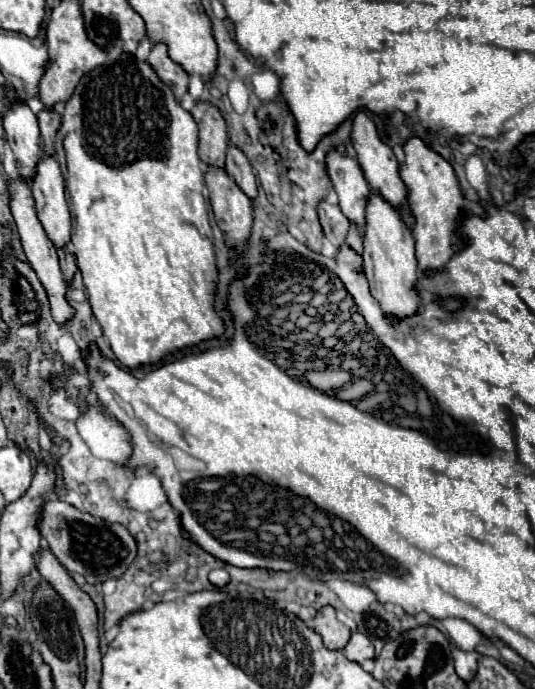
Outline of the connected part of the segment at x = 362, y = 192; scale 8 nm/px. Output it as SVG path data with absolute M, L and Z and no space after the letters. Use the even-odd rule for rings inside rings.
M334 150L328 154L326 164L328 164L328 176L340 198L340 210L350 222L356 224L360 236L364 236L364 206L368 202L370 186L358 162Z

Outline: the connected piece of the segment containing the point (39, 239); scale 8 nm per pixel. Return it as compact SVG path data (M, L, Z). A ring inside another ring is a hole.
M16 178L14 184L10 186L10 194L12 194L10 208L12 208L12 216L14 216L14 220L16 220L16 226L18 226L18 234L20 234L20 240L22 240L26 258L28 258L30 266L34 268L34 272L36 272L40 284L42 284L44 290L46 290L46 296L48 296L48 302L50 302L50 314L52 314L54 322L66 324L76 312L74 312L74 308L72 308L72 306L68 304L68 300L66 300L66 282L64 282L62 272L60 272L60 266L58 266L58 256L56 256L56 250L54 250L52 242L50 242L48 236L44 234L42 224L38 222L36 208L34 208L34 198L32 198L32 192L30 192L28 182L22 180L22 178Z

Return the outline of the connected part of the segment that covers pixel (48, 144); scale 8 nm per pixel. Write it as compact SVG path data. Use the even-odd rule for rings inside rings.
M42 110L38 114L38 124L40 124L40 134L44 142L44 154L56 154L54 152L54 138L60 126L60 114L58 110Z

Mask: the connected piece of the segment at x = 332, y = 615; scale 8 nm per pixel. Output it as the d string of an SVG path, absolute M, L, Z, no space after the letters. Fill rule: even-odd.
M324 606L314 618L314 630L322 636L328 650L342 650L350 640L350 630L336 620L336 610Z

